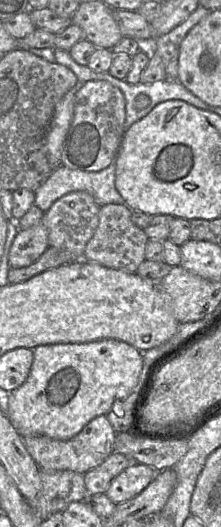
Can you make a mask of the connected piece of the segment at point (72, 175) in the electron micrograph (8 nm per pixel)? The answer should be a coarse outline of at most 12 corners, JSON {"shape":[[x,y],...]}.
{"shape":[[115,158],[97,172],[57,167],[35,191],[43,212],[86,191],[101,207],[125,204],[115,187]]}

